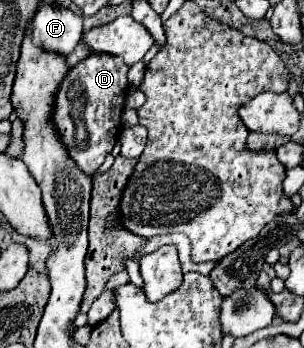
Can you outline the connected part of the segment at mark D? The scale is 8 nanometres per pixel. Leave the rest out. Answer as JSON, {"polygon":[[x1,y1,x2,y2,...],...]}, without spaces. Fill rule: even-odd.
{"polygon":[[94,53,70,69,54,95,50,121,56,127,70,159,76,161,78,169,86,175,92,175,104,163,104,157,116,143,116,135,120,131,120,113,128,93,126,75,128,67,122,57]]}

